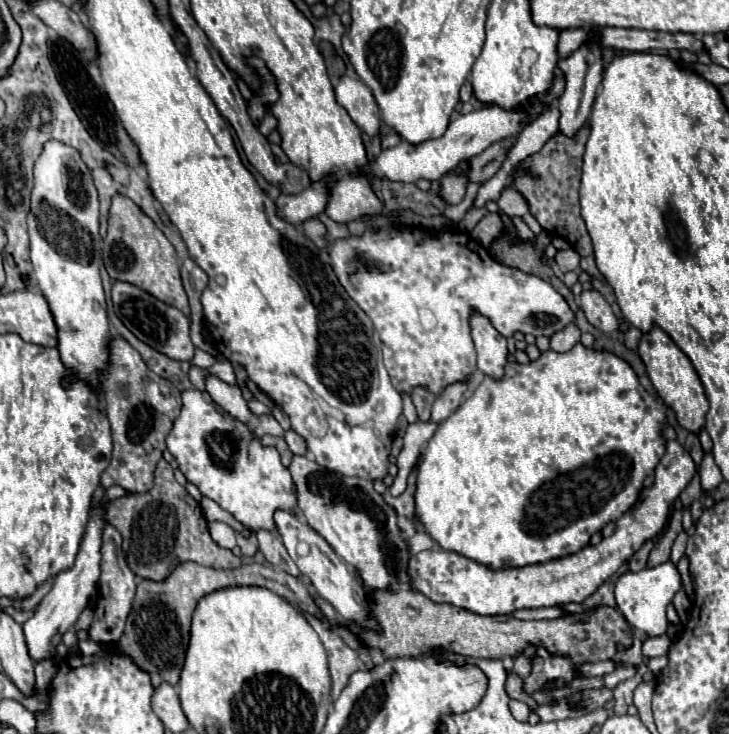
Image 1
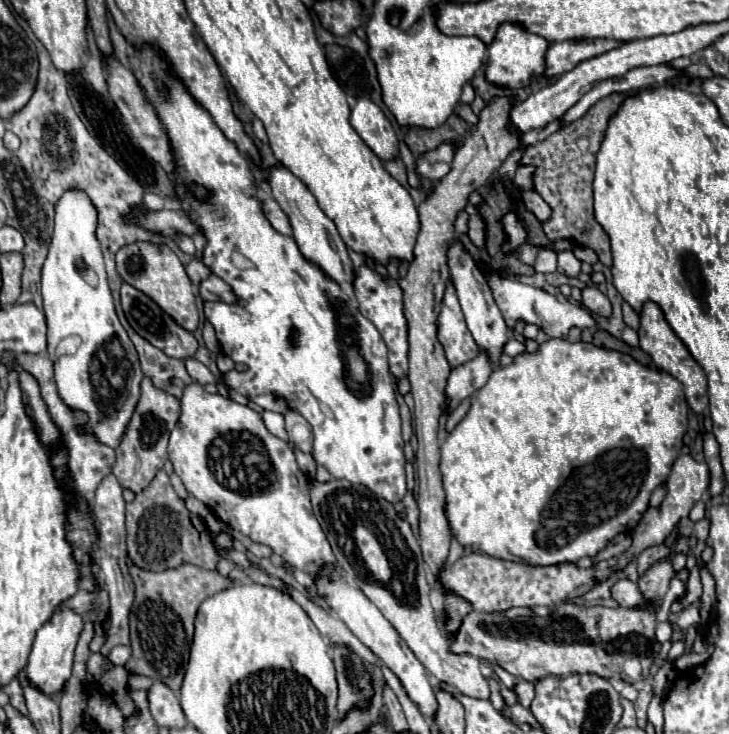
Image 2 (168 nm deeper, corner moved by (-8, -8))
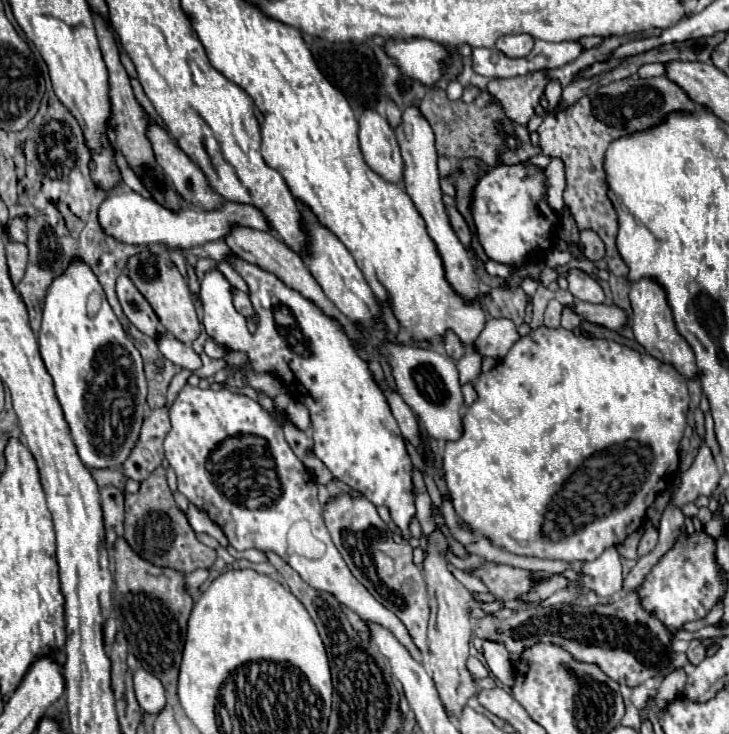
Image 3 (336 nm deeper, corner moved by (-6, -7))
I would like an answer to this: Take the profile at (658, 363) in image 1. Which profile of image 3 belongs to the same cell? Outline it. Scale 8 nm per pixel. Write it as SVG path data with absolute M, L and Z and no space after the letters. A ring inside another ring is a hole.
M640 278L638 282L632 284L630 288L630 302L632 302L632 310L634 310L634 318L632 318L632 330L634 336L638 340L640 346L646 348L646 352L654 358L658 358L660 362L668 362L672 364L682 376L686 378L694 378L696 376L696 360L694 360L694 352L690 348L690 344L680 336L680 332L676 330L674 318L672 318L672 310L670 304L666 300L666 290L652 278Z

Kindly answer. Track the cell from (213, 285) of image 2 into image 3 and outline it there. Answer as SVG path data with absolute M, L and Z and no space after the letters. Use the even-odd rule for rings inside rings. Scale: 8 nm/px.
M238 290L234 292L234 306L236 306L238 312L242 312L244 318L252 318L256 314L254 308L252 308L252 302L248 298L248 294L244 294L244 292L238 292Z

